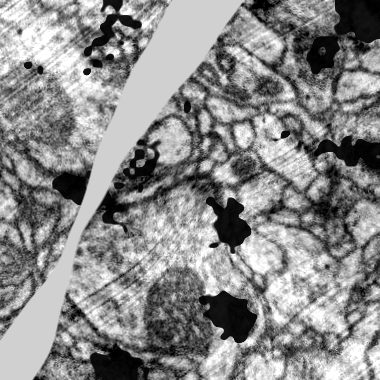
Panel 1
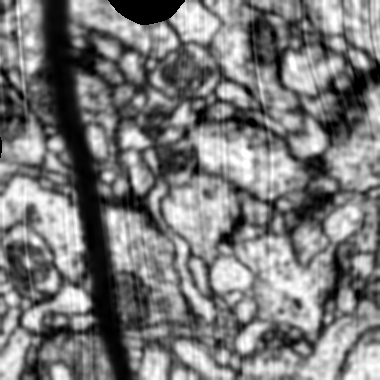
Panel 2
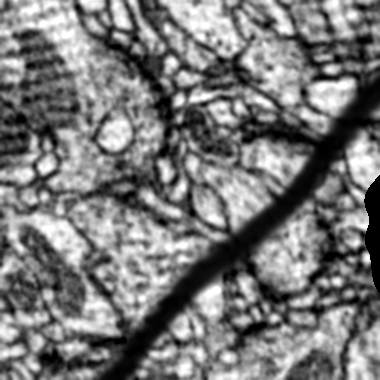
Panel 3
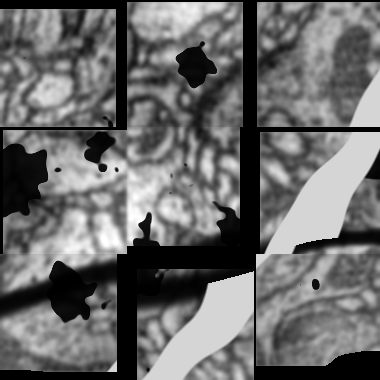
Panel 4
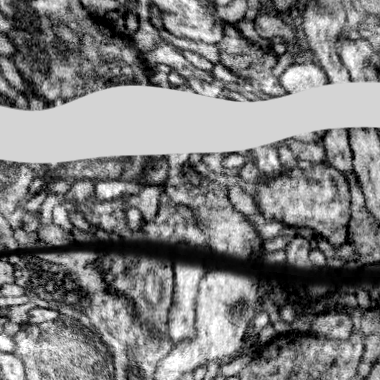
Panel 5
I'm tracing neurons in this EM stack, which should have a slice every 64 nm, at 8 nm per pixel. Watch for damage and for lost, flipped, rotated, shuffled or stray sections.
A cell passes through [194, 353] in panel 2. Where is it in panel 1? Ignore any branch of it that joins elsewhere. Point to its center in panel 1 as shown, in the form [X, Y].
[259, 377]

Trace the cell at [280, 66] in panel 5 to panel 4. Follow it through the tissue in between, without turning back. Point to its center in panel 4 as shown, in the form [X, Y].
[64, 65]

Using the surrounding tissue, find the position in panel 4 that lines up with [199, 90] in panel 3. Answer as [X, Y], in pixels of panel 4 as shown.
[166, 91]

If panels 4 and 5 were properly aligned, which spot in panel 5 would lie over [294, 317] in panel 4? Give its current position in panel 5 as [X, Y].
[98, 341]

